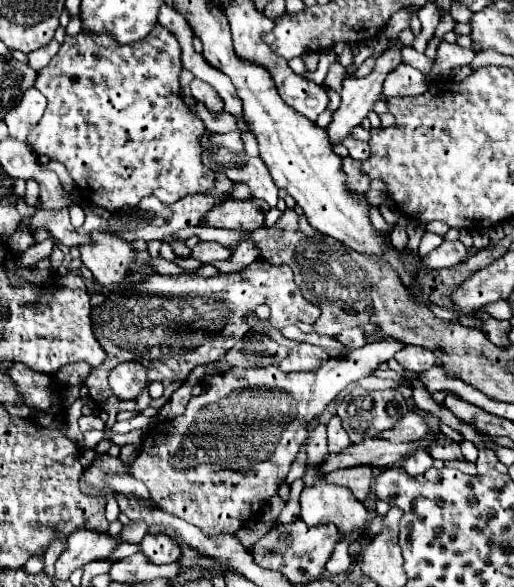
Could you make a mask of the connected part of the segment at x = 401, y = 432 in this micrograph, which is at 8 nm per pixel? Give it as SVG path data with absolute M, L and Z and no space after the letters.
M409 411L393 429L385 431L381 437L393 443L415 443L425 437L431 439L431 427L425 423L423 415L419 415L417 411Z

